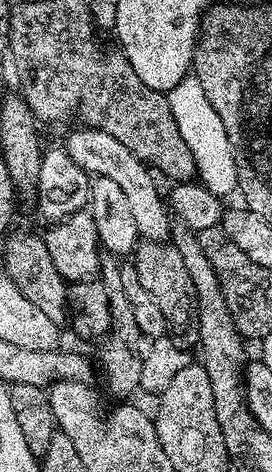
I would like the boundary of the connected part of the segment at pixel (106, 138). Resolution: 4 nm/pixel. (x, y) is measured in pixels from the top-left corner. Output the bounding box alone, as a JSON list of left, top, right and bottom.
[66,126,173,242]

